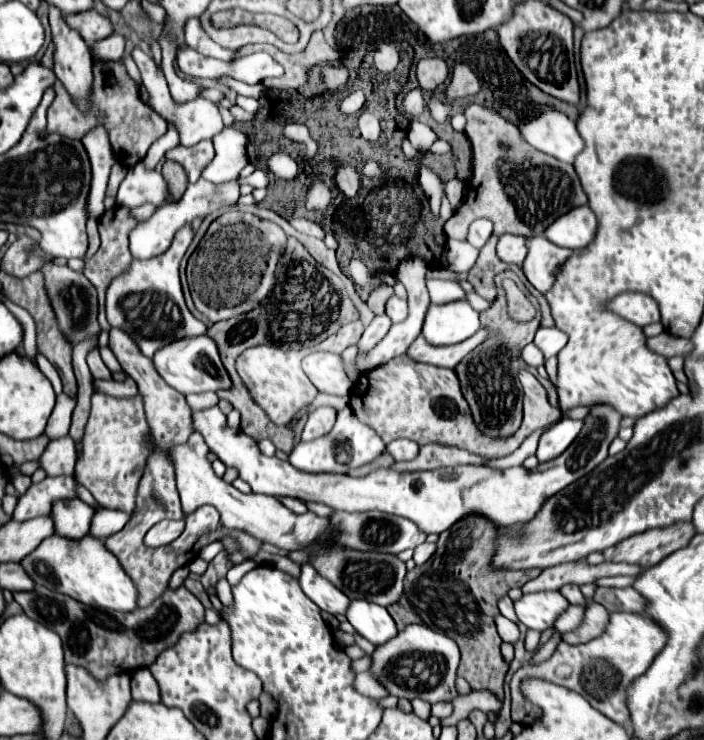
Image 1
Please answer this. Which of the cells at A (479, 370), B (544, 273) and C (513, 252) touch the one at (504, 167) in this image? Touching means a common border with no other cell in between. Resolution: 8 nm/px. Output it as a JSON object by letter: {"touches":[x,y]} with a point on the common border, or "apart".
{"A":{"touches":[494,279]},"B":{"touches":[523,271]},"C":{"touches":[496,245]}}

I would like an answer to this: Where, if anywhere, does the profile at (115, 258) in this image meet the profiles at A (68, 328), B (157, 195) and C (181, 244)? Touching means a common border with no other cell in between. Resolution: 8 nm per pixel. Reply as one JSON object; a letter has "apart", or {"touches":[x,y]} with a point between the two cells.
{"A":{"touches":[91,283]},"B":{"touches":[124,205]},"C":{"touches":[120,273]}}

